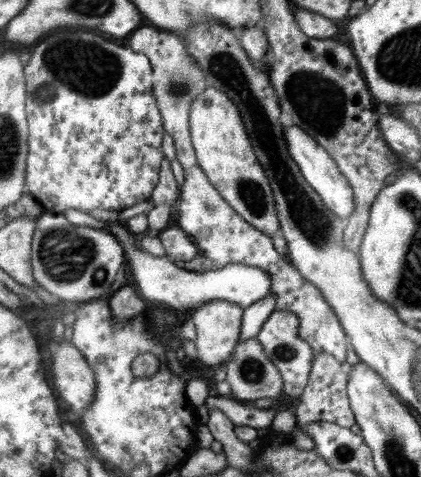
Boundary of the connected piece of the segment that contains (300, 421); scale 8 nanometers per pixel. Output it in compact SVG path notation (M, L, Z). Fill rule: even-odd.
M318 353L313 359L313 365L309 374L307 385L298 398L298 404L294 408L294 417L297 420L297 428L304 430L312 422L332 422L344 428L352 428L356 424L354 414L350 408L347 395L349 374L346 366L332 355Z

